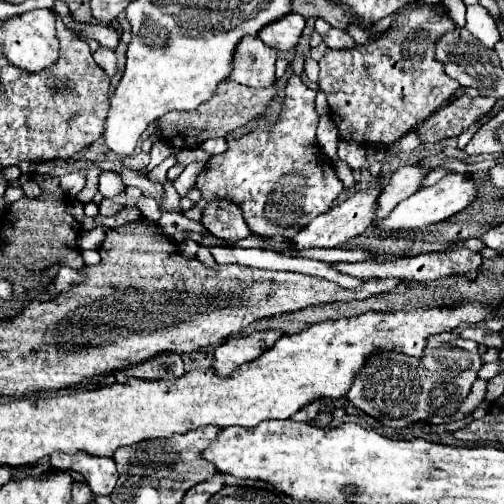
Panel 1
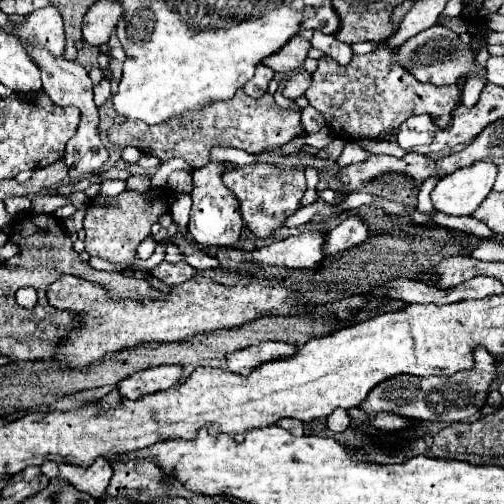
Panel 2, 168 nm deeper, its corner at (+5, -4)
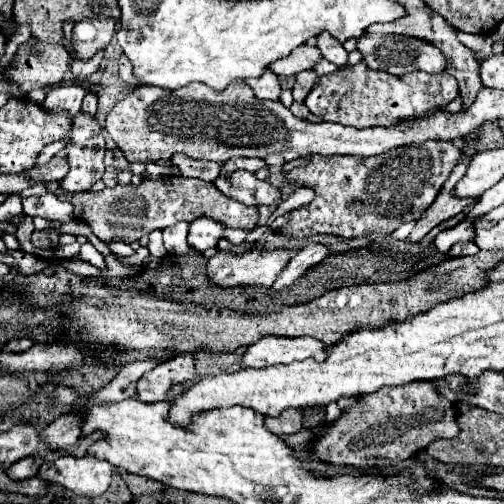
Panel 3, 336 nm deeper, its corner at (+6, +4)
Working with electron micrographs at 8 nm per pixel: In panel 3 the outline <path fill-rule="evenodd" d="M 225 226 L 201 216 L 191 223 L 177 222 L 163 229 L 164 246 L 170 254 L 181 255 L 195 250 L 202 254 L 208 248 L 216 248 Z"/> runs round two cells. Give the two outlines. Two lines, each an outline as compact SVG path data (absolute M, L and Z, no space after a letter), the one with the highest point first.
M201 216L189 223L188 245L202 254L208 248L216 248L225 226L220 222Z
M177 222L172 226L167 226L163 229L162 235L164 238L164 246L170 254L181 255L187 254L193 248L188 245L189 223Z

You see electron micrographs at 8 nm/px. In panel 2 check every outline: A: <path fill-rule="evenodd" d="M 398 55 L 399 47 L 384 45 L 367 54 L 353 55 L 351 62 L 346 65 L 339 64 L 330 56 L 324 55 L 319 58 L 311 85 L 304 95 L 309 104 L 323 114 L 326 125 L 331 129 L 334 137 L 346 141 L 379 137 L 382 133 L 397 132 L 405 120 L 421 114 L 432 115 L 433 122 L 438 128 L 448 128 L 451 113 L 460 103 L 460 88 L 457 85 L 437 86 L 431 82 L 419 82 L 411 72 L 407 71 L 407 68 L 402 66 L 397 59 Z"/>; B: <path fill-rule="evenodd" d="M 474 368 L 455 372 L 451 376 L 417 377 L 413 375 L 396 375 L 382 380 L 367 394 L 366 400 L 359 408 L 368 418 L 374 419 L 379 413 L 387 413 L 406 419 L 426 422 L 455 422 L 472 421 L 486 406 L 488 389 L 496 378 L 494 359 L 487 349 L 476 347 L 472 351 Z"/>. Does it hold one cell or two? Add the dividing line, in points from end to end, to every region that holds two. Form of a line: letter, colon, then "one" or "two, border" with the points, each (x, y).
A: one
B: one

